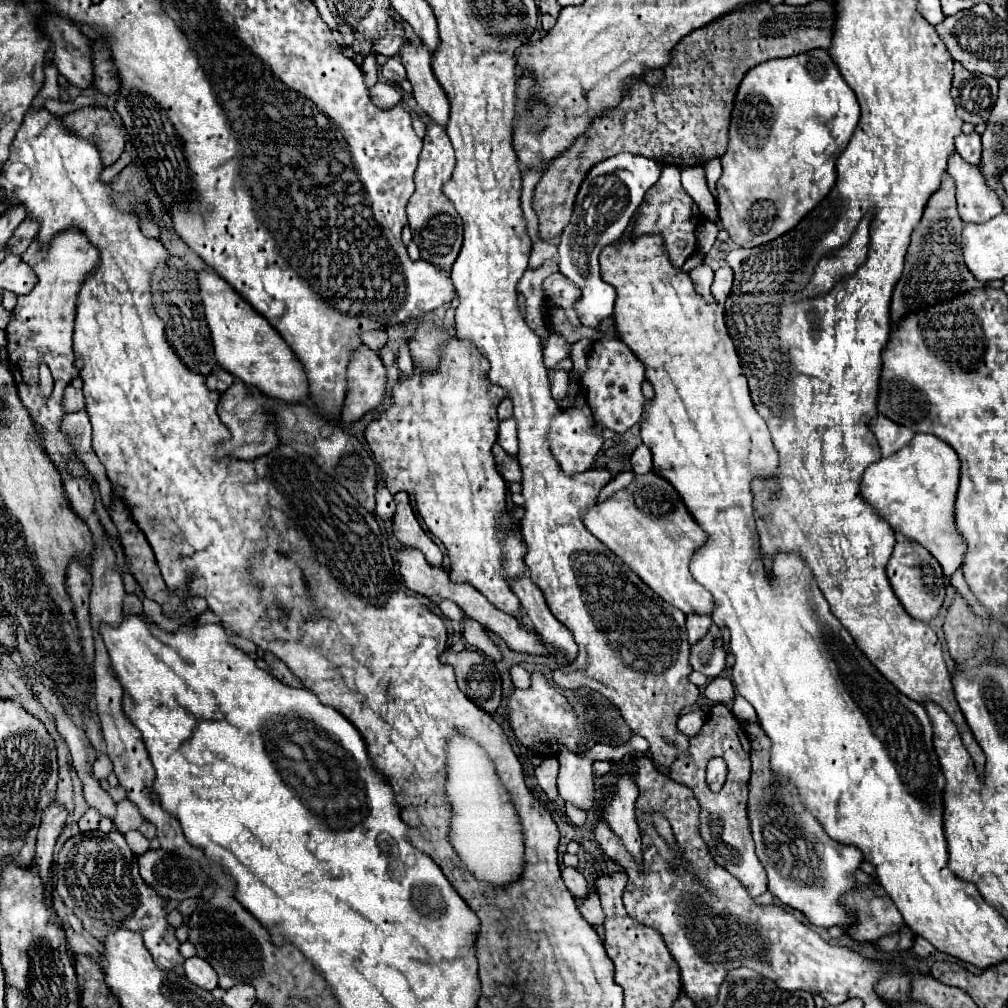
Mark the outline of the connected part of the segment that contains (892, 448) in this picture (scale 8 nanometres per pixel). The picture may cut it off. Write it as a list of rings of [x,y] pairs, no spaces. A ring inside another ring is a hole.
[[[876,416],[868,426],[870,426],[872,434],[876,436],[876,440],[880,444],[880,450],[882,450],[884,458],[892,456],[894,452],[904,448],[914,438],[912,430],[908,430],[906,426],[894,424],[886,416]]]

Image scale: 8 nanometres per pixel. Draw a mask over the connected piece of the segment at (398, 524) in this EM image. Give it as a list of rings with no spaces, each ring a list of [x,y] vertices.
[[[406,492],[394,494],[394,502],[396,502],[396,512],[392,516],[392,530],[394,530],[394,536],[398,538],[398,542],[422,550],[428,564],[442,566],[442,552],[428,538],[428,534],[420,528],[420,522],[416,520],[414,510],[410,506],[408,494]]]

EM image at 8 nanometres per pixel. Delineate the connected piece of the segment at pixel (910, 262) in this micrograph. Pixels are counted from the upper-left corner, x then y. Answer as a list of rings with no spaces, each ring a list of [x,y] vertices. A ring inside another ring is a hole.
[[[944,172],[944,182],[940,184],[940,190],[936,190],[936,194],[928,198],[924,216],[912,232],[904,274],[892,292],[890,316],[894,322],[898,322],[904,314],[916,312],[932,302],[944,302],[946,298],[954,298],[956,294],[984,286],[980,280],[972,276],[972,272],[966,268],[962,260],[962,220],[956,210],[954,192],[956,186],[952,182],[952,176]]]

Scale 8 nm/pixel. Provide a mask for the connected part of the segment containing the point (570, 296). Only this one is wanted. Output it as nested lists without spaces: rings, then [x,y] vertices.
[[[560,272],[550,274],[550,276],[542,282],[542,286],[544,286],[544,292],[548,294],[548,298],[552,298],[552,302],[554,302],[556,306],[564,308],[566,316],[570,318],[570,322],[572,322],[572,324],[580,324],[576,312],[572,310],[572,304],[581,296],[580,288],[578,288],[572,280],[568,280],[564,274],[560,274]]]

